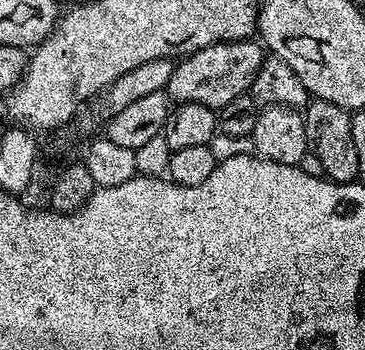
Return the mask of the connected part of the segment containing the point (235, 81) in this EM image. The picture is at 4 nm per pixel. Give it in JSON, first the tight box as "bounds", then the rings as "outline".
{"bounds":[164,40,267,111],"outline":[[[256,40],[220,41],[211,47],[203,47],[199,51],[182,57],[174,64],[171,79],[165,84],[164,92],[170,102],[203,103],[215,111],[219,111],[231,99],[246,96],[255,83],[255,75],[267,56],[266,50]]]}

